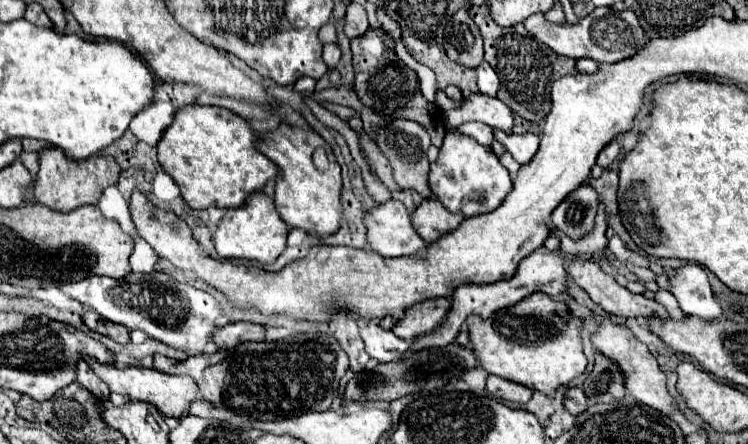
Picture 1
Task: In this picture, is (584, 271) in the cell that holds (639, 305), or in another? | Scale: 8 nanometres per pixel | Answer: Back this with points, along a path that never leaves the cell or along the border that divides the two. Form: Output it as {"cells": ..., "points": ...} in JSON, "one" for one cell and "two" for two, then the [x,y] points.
{"cells":"one","points":[[609,291]]}

